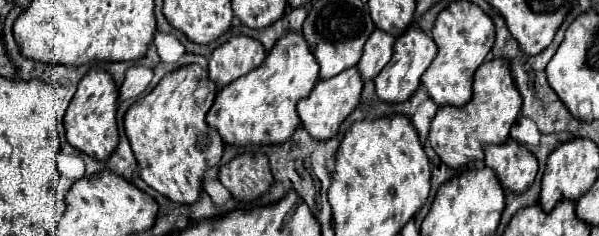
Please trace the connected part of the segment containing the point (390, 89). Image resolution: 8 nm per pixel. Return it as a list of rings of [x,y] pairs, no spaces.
[[[409,28],[405,34],[401,34],[395,42],[391,62],[375,78],[375,90],[377,90],[379,100],[383,100],[383,102],[405,102],[419,88],[421,74],[429,68],[435,54],[437,54],[437,46],[433,42],[433,38],[429,38],[423,30]]]

